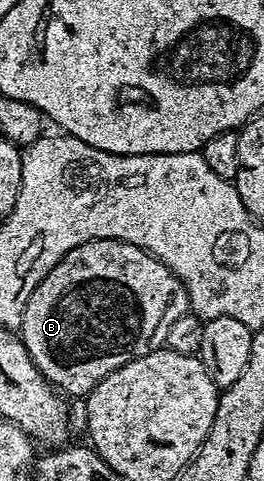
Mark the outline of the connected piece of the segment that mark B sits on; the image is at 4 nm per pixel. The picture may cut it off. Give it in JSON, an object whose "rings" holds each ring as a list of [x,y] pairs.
{"rings":[[[92,240],[83,246],[75,246],[75,250],[68,252],[46,274],[43,282],[39,282],[39,286],[35,286],[35,290],[31,294],[31,298],[27,298],[27,306],[23,310],[19,338],[25,344],[31,362],[41,371],[43,378],[57,389],[58,393],[64,394],[66,397],[85,398],[103,378],[107,378],[107,374],[119,370],[119,366],[123,366],[135,358],[143,358],[143,354],[151,354],[156,348],[162,347],[167,338],[167,330],[171,330],[175,318],[186,315],[189,311],[187,290],[181,285],[181,279],[162,260],[157,260],[151,253],[144,252],[143,249],[130,244],[125,244],[122,240]]]}

